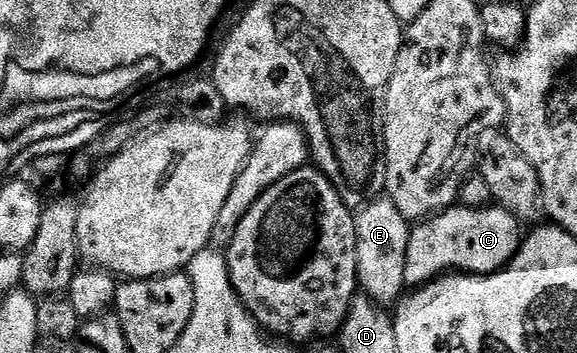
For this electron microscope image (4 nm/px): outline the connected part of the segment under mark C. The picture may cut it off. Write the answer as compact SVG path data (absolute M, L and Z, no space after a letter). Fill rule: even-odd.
M455 204L449 210L419 221L410 231L408 240L408 256L404 264L404 280L407 287L421 288L435 278L443 277L451 272L465 272L467 274L494 274L503 269L518 252L522 244L524 230L521 230L520 220L503 206L489 204L477 210L474 206Z

